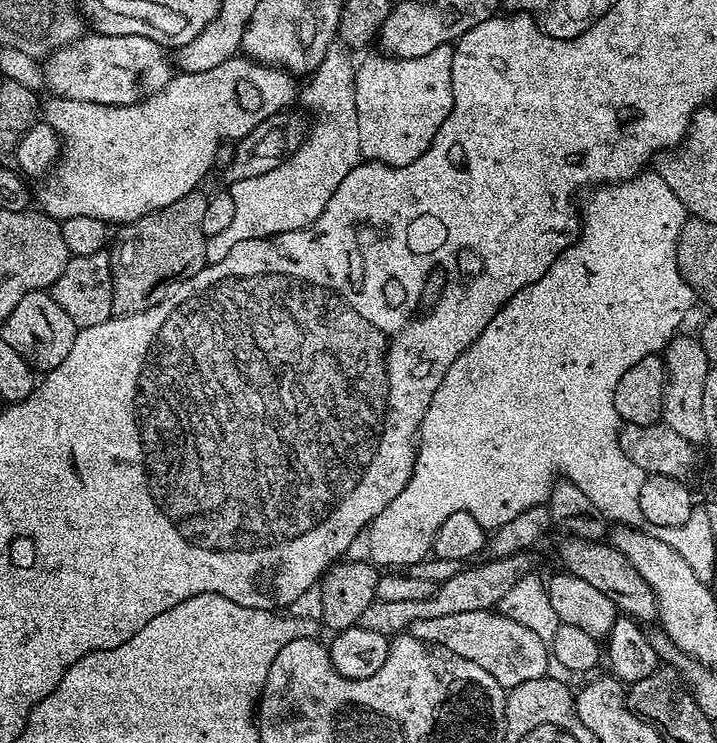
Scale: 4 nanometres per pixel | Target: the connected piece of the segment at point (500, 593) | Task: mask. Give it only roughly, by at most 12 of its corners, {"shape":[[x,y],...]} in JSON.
{"shape":[[519,552],[461,567],[418,602],[376,600],[359,627],[389,638],[422,618],[492,610],[533,571]]}

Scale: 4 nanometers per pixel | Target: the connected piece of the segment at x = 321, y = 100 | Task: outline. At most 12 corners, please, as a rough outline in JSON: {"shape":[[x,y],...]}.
{"shape":[[333,46],[303,89],[298,151],[231,185],[243,240],[308,228],[361,163],[356,68]]}

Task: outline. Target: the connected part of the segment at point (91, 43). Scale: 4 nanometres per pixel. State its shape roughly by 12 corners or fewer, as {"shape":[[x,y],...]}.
{"shape":[[88,34],[43,61],[53,97],[136,104],[174,75],[141,36]]}

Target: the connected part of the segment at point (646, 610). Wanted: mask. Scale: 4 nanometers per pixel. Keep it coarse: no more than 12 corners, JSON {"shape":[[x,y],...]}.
{"shape":[[568,536],[563,571],[602,590],[617,613],[655,621],[642,574],[608,542]]}

